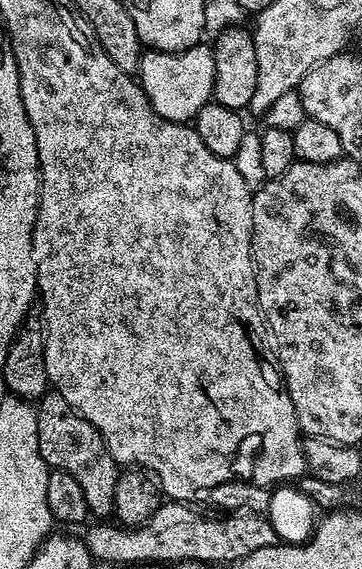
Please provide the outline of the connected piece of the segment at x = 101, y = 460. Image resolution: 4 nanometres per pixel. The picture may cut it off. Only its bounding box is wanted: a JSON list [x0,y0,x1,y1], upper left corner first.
[36,391,119,518]

